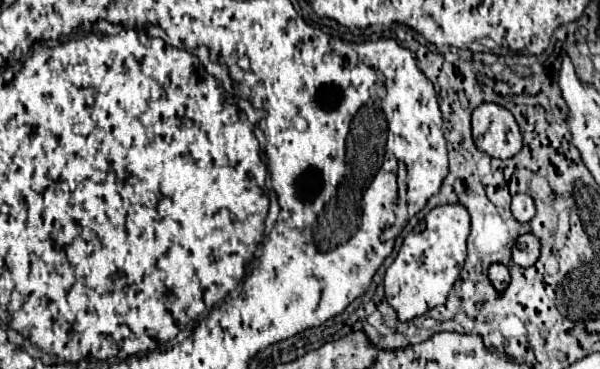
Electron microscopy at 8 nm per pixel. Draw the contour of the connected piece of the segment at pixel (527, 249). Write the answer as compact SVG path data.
M533 233L521 235L513 245L513 261L521 267L531 267L541 255L541 241Z

